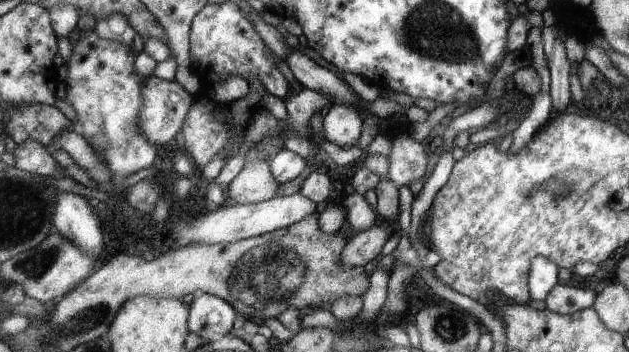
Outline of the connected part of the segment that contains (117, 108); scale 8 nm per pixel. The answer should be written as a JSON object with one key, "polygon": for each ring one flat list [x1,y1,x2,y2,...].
{"polygon":[[97,29,81,33,79,43,74,47,72,58,65,62,69,66,69,77,65,80,68,88,66,99,78,111,79,121,85,128,82,134,87,142,96,148,102,162,114,175,122,179,136,174,138,170,152,166,158,154,158,148,146,138,141,126,141,108,145,105,145,100,140,98,140,76,132,68,134,57,136,54,129,46,112,39,103,39]]}

